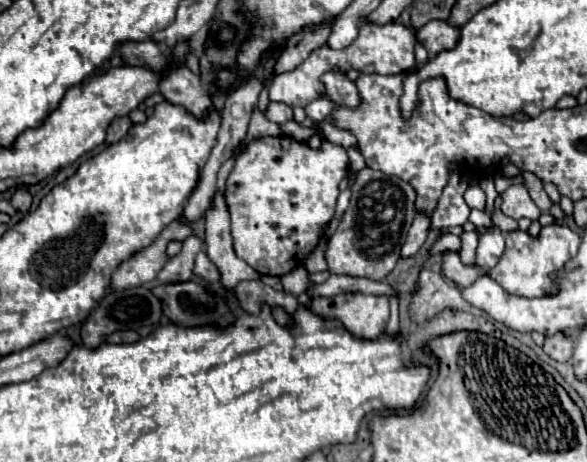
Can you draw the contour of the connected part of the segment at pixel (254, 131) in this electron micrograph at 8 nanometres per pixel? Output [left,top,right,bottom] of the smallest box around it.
[244,106,282,144]

